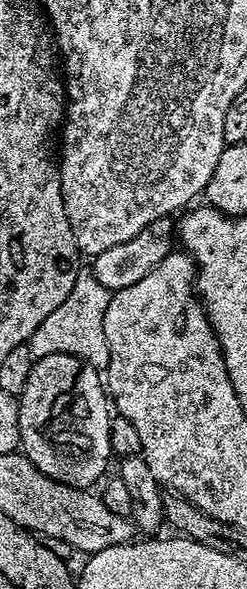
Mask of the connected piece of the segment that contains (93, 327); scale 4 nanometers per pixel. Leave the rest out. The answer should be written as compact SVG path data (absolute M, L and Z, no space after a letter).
M80 268L71 294L67 295L67 299L55 311L47 315L47 319L29 338L27 344L33 357L36 359L51 354L71 354L99 371L108 368L110 352L106 335L103 334L103 315L106 314L112 294L112 290L99 283L92 270Z

